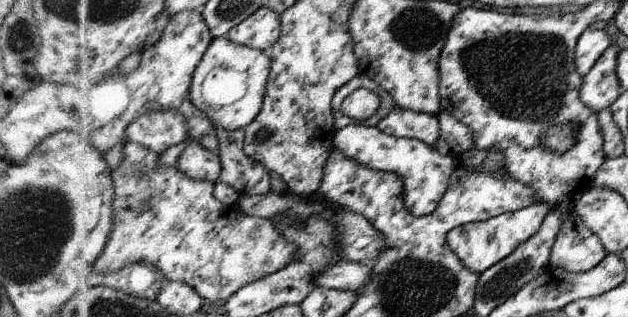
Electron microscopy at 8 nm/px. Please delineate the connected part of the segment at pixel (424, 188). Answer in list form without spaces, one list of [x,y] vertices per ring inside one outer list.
[[[358,122],[337,130],[333,146],[369,169],[388,171],[401,177],[405,182],[405,195],[402,197],[405,207],[417,217],[431,215],[437,209],[451,182],[458,160],[443,157],[436,149],[418,139],[387,135],[378,127],[369,127]]]

